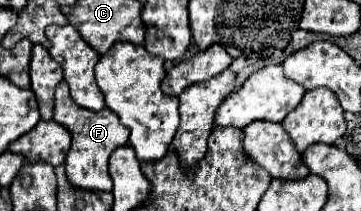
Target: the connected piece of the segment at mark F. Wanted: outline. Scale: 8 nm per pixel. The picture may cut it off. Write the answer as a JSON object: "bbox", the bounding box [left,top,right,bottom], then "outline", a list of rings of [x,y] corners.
{"bbox":[53,80,129,192],"outline":[[[65,80],[55,90],[55,114],[53,114],[53,120],[63,124],[73,136],[71,150],[69,150],[67,160],[65,160],[65,170],[67,170],[69,182],[73,186],[81,188],[81,190],[111,192],[113,182],[111,182],[111,176],[107,172],[107,162],[109,162],[109,156],[111,156],[111,152],[115,148],[127,144],[129,128],[125,128],[117,120],[117,114],[111,112],[109,108],[103,108],[101,112],[93,112],[93,110],[77,106],[73,102],[71,94],[69,94],[69,86],[67,86]]]}

